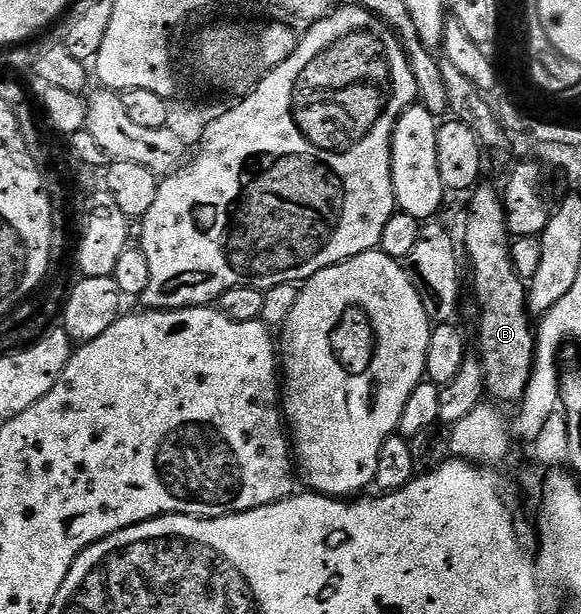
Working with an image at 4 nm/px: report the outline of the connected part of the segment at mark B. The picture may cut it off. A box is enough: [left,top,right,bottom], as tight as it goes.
[467,187,537,404]

